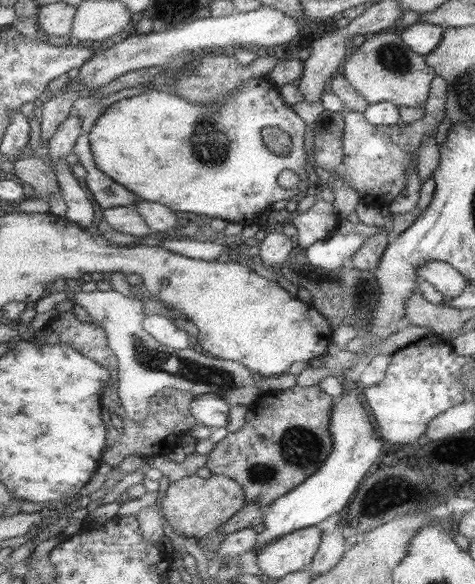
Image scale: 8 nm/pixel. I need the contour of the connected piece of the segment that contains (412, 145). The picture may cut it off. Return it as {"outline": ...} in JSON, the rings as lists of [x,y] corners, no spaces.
{"outline":[[[438,76],[433,83],[433,96],[426,107],[426,116],[413,123],[401,122],[388,128],[375,126],[376,124],[367,120],[365,113],[357,110],[343,112],[347,120],[343,176],[360,191],[365,207],[377,211],[384,206],[392,206],[406,190],[406,176],[410,174],[410,168],[414,168],[412,156],[421,154],[424,144],[438,131],[444,118],[447,118],[449,91],[449,83]]]}

